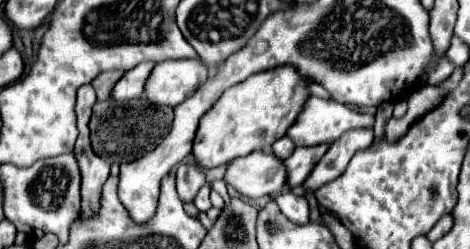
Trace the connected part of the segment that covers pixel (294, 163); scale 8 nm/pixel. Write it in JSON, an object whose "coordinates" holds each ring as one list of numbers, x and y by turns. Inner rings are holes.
{"coordinates":[[320,144,316,148,296,148,294,154,284,160,286,168,288,168,288,186,302,186,302,182,308,178,308,174,312,172,312,168,316,166,316,162,326,154,330,144]]}

